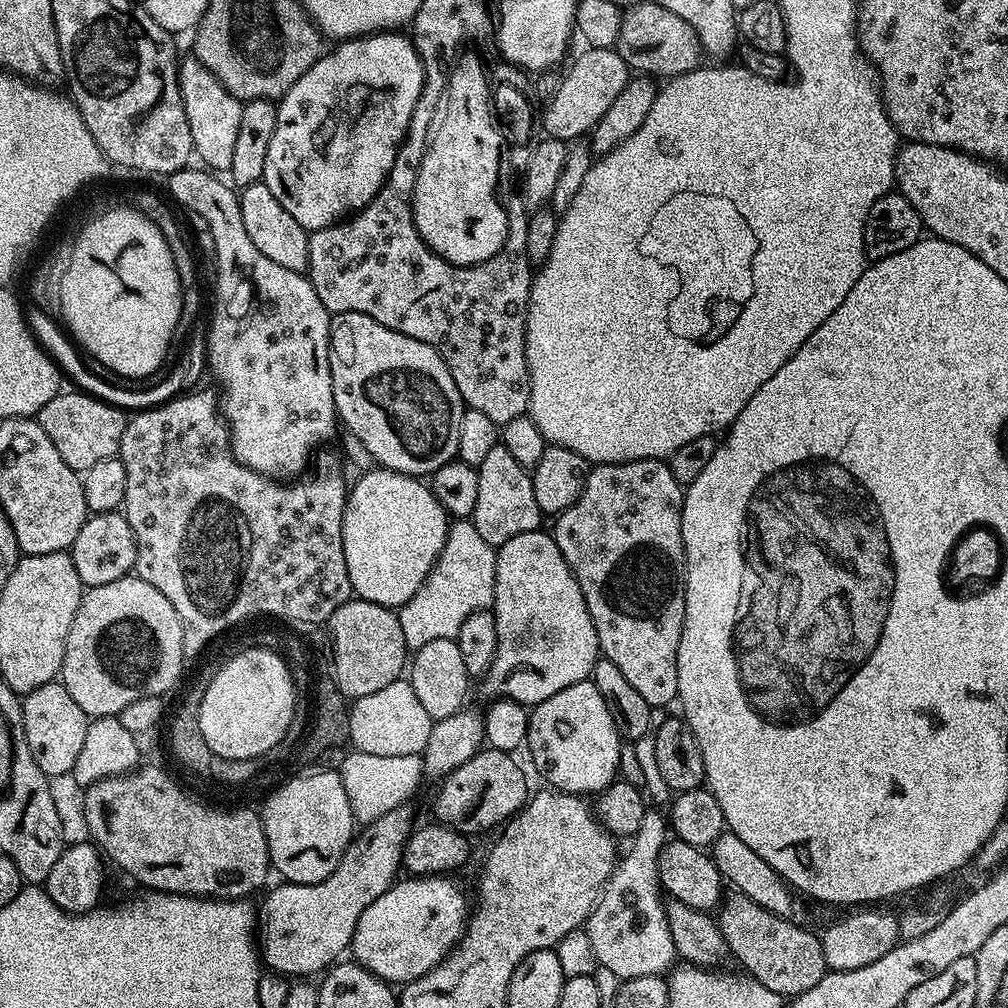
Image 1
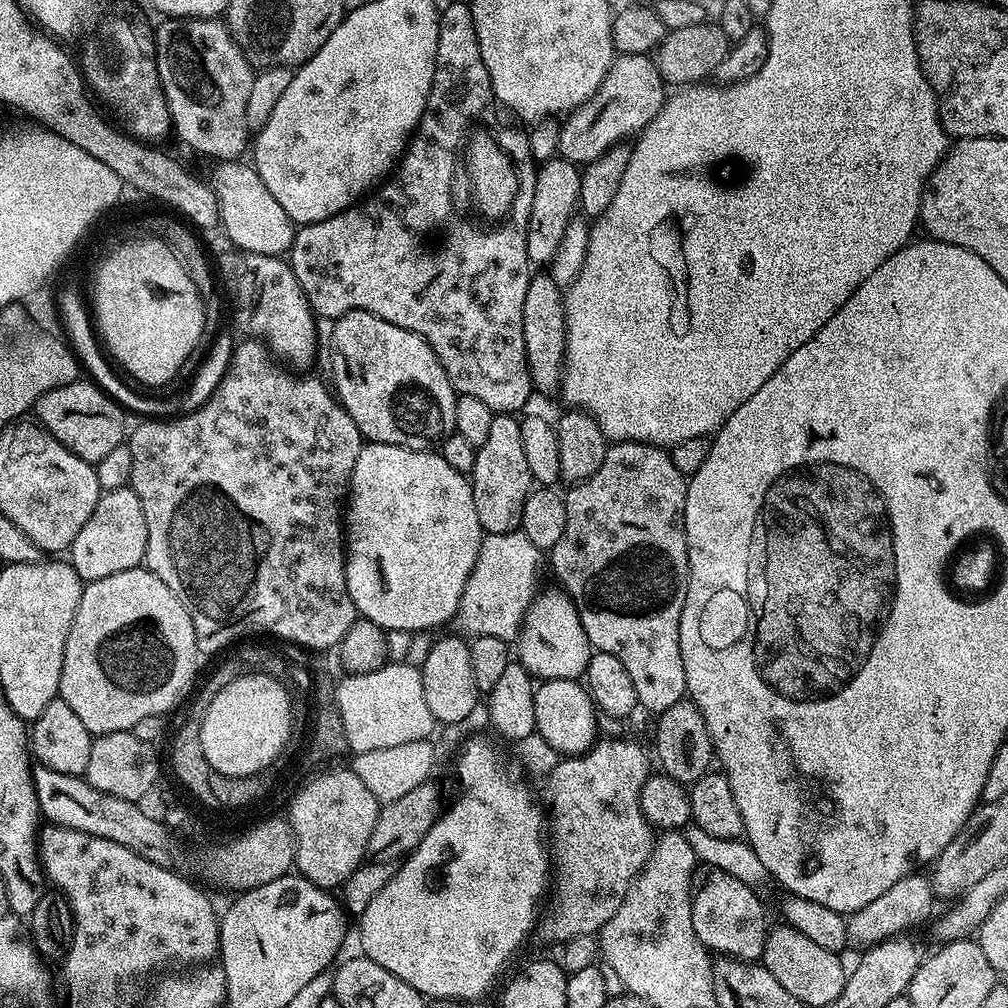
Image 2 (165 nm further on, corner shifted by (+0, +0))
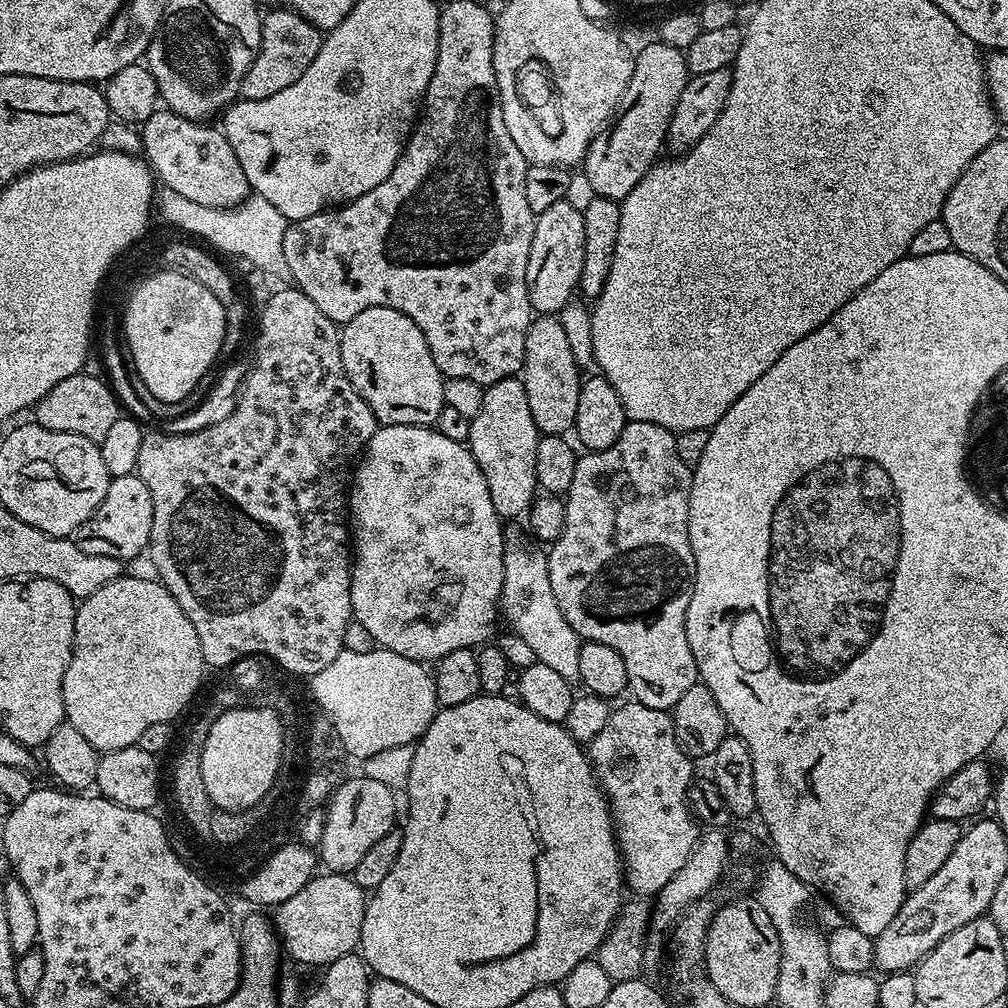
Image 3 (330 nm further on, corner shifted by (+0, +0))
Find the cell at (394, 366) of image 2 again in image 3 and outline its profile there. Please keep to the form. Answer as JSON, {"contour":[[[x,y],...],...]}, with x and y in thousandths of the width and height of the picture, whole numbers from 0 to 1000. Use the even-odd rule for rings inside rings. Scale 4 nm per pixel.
{"contour":[[[368,306],[359,308],[346,321],[340,322],[337,331],[337,350],[339,363],[351,383],[351,387],[361,396],[363,403],[378,422],[418,423],[432,422],[435,411],[440,406],[441,374],[437,372],[435,363],[423,343],[423,335],[403,312],[386,306]]]}

